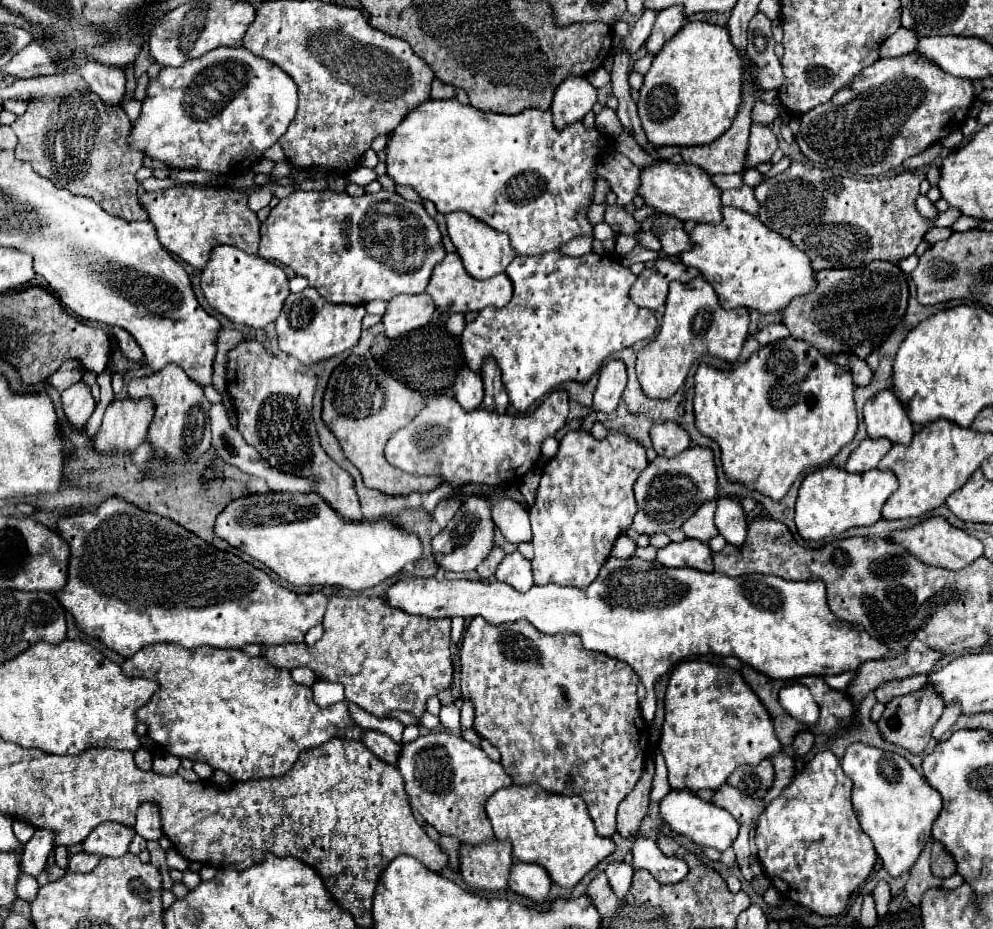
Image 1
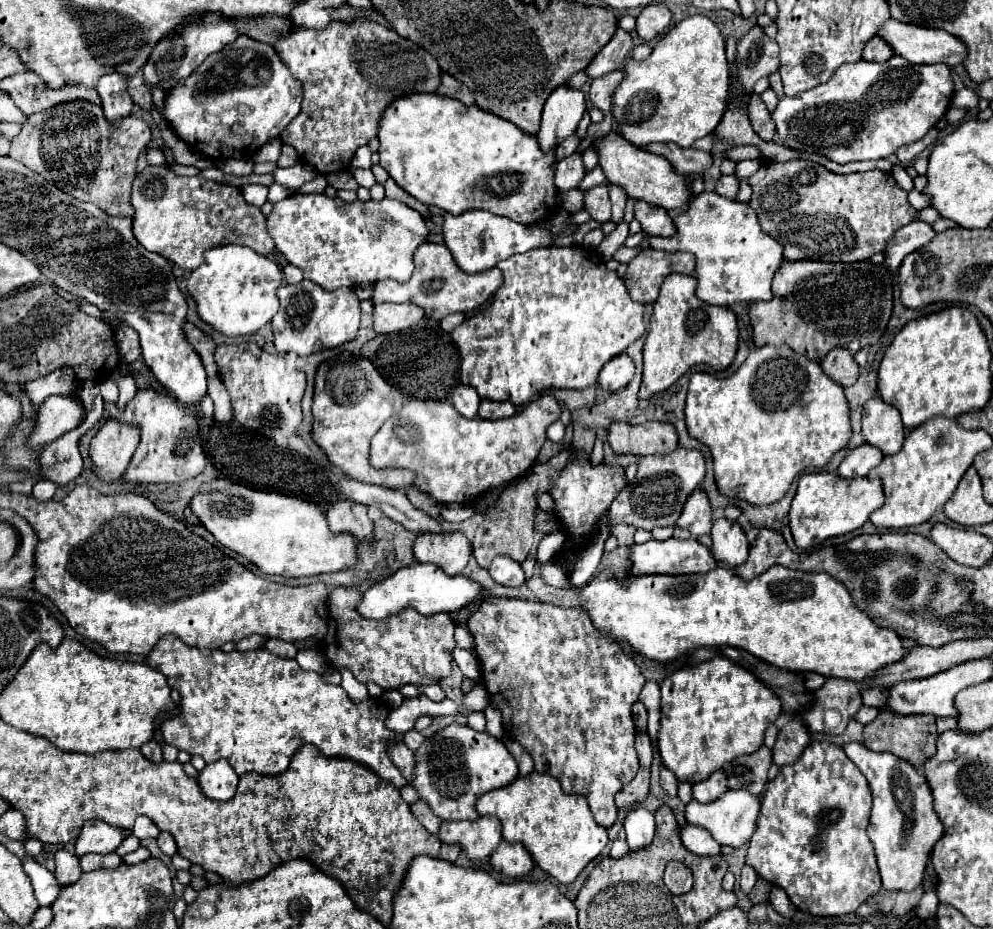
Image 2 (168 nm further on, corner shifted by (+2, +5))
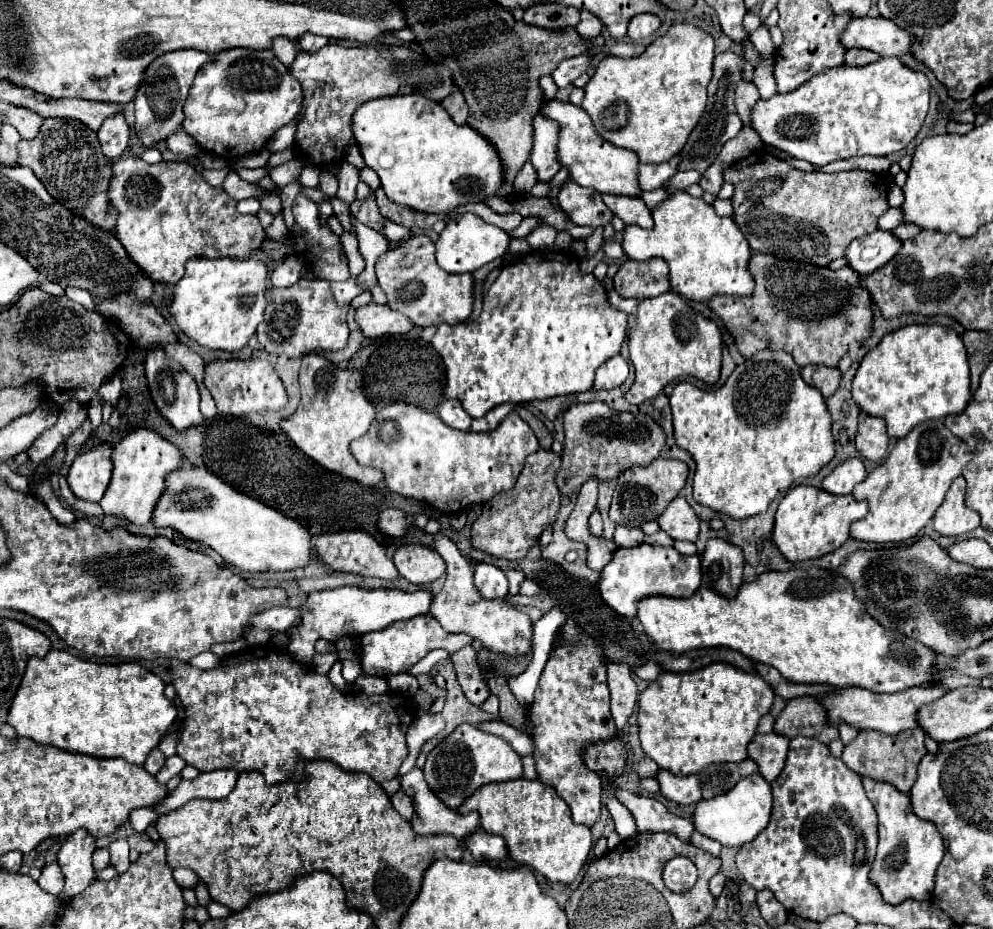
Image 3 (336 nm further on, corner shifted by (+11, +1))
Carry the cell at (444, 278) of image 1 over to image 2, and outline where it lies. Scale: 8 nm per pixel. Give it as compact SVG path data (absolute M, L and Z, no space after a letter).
M426 241L414 251L414 273L412 273L412 277L404 283L392 281L392 279L378 281L372 301L374 303L378 303L378 301L394 301L394 303L410 301L410 303L422 307L426 317L440 321L450 313L470 313L470 311L478 309L480 305L484 305L490 299L490 295L502 285L500 277L502 277L502 273L498 267L486 269L486 271L474 273L474 275L464 273L454 263L452 253L448 251L446 245Z

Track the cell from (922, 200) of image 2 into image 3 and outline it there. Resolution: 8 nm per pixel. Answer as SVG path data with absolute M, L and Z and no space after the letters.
M891 185L891 187L889 187L889 195L887 195L887 203L889 203L889 207L901 207L903 201L905 201L903 189L897 187L897 185Z

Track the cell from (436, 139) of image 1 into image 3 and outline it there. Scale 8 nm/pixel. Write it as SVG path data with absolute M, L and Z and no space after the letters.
M389 95L363 103L353 115L353 135L365 159L379 179L387 197L399 205L425 211L425 213L449 213L457 205L485 203L489 197L501 197L505 169L497 149L491 141L485 141L481 133L475 133L469 125L457 125L449 113L435 101L423 95Z

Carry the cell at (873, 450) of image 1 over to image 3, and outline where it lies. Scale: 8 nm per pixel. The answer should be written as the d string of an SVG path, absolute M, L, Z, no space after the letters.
M849 457L823 479L821 487L833 495L847 495L865 477L867 477L867 471L863 461L859 457Z

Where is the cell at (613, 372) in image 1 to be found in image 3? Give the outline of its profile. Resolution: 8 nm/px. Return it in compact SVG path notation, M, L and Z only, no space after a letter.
M617 355L617 357L611 357L609 361L605 361L599 369L597 369L597 375L595 375L595 389L615 389L619 387L629 375L629 365L627 361Z

